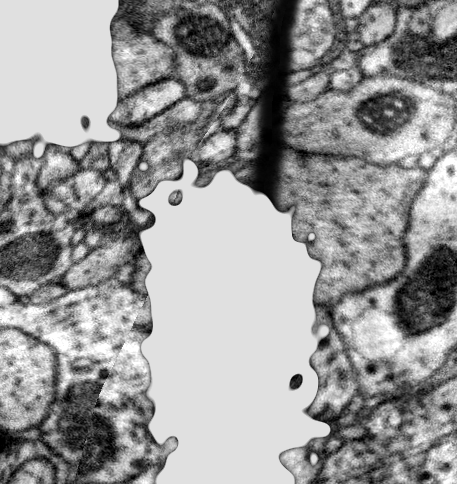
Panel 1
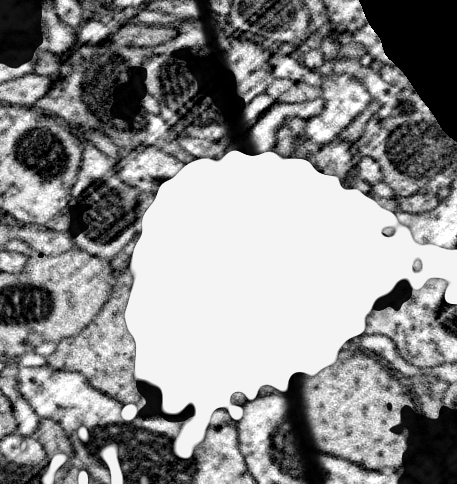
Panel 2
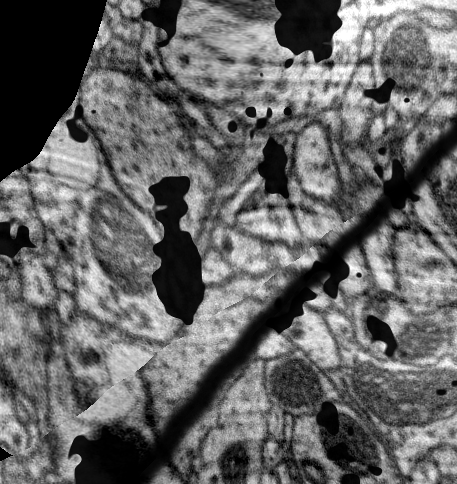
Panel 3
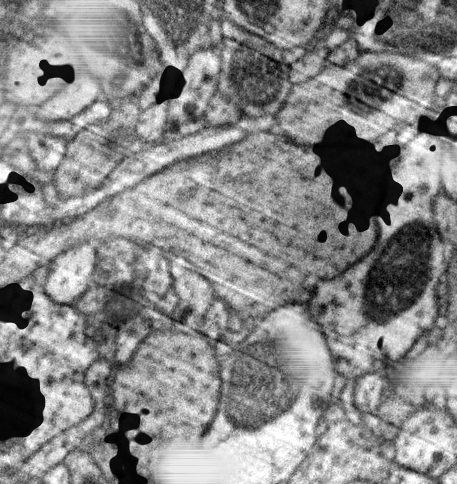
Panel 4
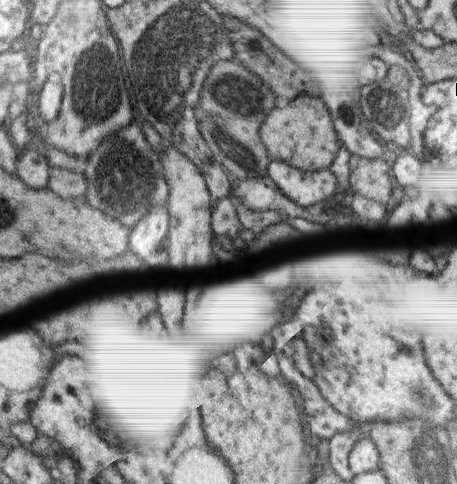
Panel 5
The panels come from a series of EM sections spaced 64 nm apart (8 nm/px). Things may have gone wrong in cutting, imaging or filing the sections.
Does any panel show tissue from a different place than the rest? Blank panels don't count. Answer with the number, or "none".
none

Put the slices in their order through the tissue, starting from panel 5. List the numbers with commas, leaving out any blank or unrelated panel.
5, 3, 1, 4, 2

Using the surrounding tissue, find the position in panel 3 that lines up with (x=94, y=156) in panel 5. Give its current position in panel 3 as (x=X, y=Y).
(x=297, y=406)

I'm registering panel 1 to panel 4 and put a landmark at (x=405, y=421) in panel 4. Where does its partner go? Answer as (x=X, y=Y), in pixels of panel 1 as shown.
(x=428, y=443)

